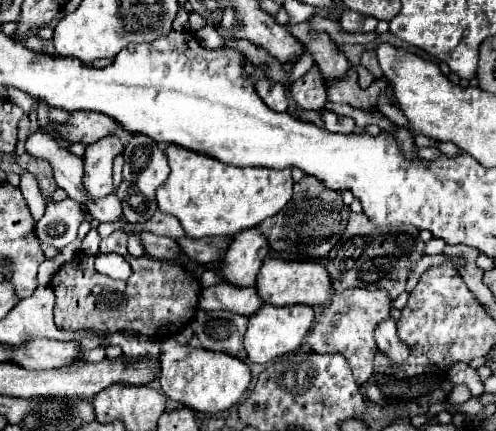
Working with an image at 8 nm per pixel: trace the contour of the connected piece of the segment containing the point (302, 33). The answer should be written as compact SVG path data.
M302 22L296 24L294 28L290 28L290 32L306 44L306 48L312 50L316 64L320 66L322 76L326 78L326 82L334 82L334 80L342 80L348 76L350 70L350 62L346 60L346 56L336 48L334 40L326 34L326 32L310 32L310 22Z

